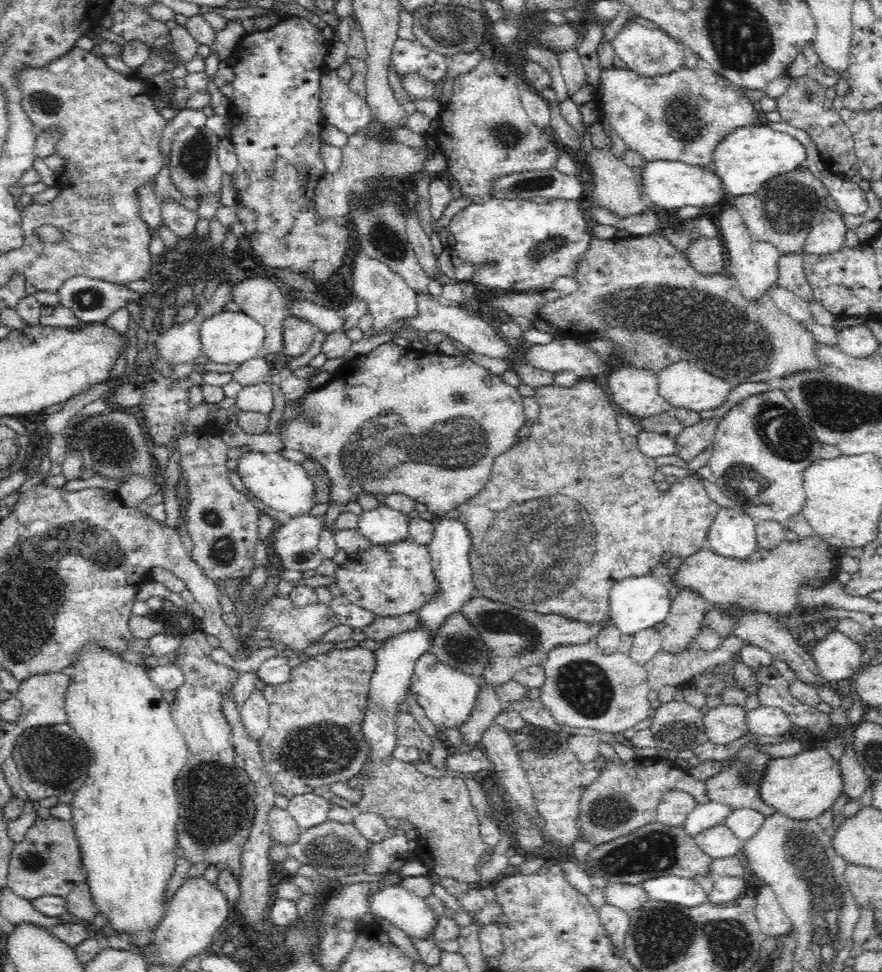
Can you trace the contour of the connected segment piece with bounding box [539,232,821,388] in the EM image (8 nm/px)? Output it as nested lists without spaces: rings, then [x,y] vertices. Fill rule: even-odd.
[[[660,232],[648,236],[613,237],[607,240],[594,237],[583,256],[584,258],[578,262],[578,268],[576,268],[578,290],[568,296],[562,296],[560,299],[554,300],[554,302],[546,302],[540,308],[539,318],[552,324],[552,326],[556,326],[556,330],[560,333],[561,338],[574,338],[580,342],[610,340],[618,345],[611,353],[611,356],[613,356],[612,362],[645,368],[656,373],[673,362],[693,362],[696,366],[701,367],[702,370],[725,380],[734,388],[739,384],[744,384],[744,382],[764,382],[772,378],[781,379],[786,375],[805,370],[821,369],[819,358],[815,355],[815,348],[818,347],[818,342],[812,332],[809,332],[807,328],[804,328],[799,322],[794,321],[792,317],[782,312],[782,310],[779,310],[769,296],[762,296],[760,300],[754,300],[754,302],[744,298],[736,278],[723,274],[716,274],[716,276],[704,276],[700,274],[698,270],[695,270],[691,266],[688,255],[680,252],[670,241],[665,240]]]

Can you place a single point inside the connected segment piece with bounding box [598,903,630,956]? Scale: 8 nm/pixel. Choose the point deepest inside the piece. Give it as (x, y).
(616, 922)

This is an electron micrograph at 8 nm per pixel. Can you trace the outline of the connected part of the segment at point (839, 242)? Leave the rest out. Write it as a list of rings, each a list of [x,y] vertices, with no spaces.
[[[826,209],[821,221],[810,229],[803,246],[803,253],[825,255],[836,252],[844,246],[848,230],[842,221],[840,211]]]

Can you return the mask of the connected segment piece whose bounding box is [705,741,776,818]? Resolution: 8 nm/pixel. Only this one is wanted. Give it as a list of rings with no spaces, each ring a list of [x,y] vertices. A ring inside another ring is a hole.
[[[753,741],[746,744],[746,746],[732,758],[733,762],[731,762],[730,767],[708,778],[705,784],[711,802],[726,805],[732,809],[751,809],[760,812],[765,818],[768,818],[768,816],[771,816],[776,811],[774,811],[772,806],[766,805],[766,803],[761,800],[758,786],[760,786],[762,776],[766,774],[768,762],[774,760],[774,757],[770,758],[768,755],[758,751],[756,746],[762,746],[762,744],[757,744]]]

